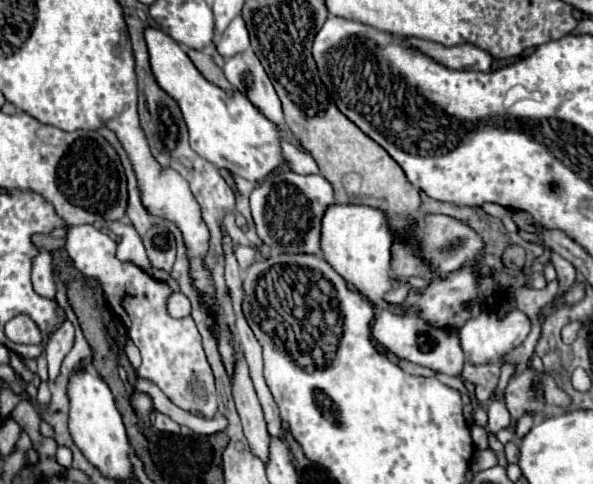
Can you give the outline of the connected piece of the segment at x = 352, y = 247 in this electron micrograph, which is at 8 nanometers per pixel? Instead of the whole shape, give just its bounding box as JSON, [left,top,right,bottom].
[320,204,394,306]

